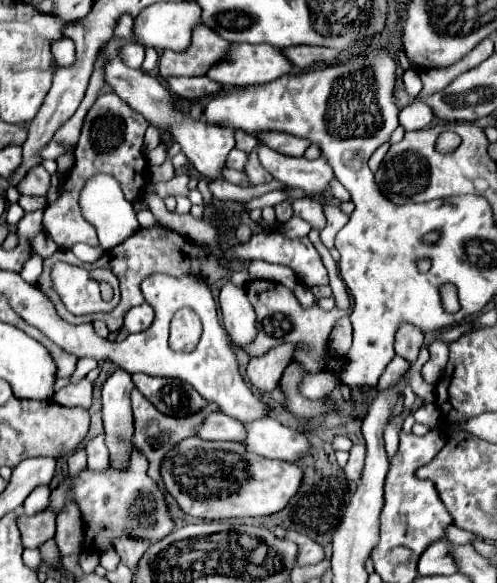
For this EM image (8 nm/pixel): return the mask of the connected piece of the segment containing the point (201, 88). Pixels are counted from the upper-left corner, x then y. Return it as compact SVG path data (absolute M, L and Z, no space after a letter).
M175 77L175 79L167 79L167 85L169 89L183 97L183 99L189 99L189 101L197 101L197 99L203 99L207 95L213 95L217 91L223 89L221 83L215 83L211 81L209 77Z

